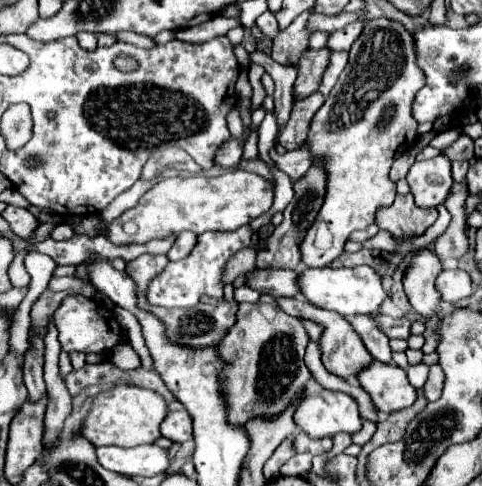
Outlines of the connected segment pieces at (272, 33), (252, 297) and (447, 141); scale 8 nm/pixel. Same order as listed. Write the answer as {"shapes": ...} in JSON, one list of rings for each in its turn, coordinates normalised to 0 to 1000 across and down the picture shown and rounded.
{"shapes":[[[[552,23],[552,27],[544,27],[544,31],[531,39],[531,51],[539,56],[539,64],[544,64],[552,76],[568,80],[568,76],[577,72],[577,47],[573,47],[573,35],[568,35],[560,23]]],[[[506,586],[506,591],[494,591],[485,595],[485,613],[494,623],[500,621],[529,623],[539,613],[539,603]]],[[[929,265],[909,274],[909,278],[894,288],[890,298],[919,311],[925,302],[936,298],[936,294],[946,290],[952,280],[948,265]]]]}

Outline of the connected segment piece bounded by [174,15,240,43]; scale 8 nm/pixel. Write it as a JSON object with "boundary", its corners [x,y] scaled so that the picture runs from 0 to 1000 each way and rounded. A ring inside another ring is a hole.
{"boundary":[[[448,31],[427,47],[415,47],[407,56],[390,56],[390,60],[373,60],[361,64],[361,80],[382,84],[382,88],[419,88],[432,80],[444,80],[452,72],[469,72],[477,60],[494,56],[498,43],[465,35],[465,31]]]}

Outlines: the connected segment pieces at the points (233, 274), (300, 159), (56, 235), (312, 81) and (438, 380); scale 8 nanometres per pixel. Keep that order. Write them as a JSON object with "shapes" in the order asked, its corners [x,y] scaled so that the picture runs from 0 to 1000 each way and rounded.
{"shapes":[[[[523,508],[494,516],[494,525],[481,525],[481,529],[477,529],[477,541],[469,541],[469,558],[461,562],[461,582],[473,586],[473,582],[481,582],[498,562],[523,558],[523,553],[527,553],[527,537],[531,537],[531,512],[523,512]]],[[[562,305],[558,321],[573,335],[573,344],[602,364],[606,377],[614,377],[643,348],[643,323],[635,307],[610,307],[593,319],[579,319],[571,305]]],[[[124,459],[108,477],[106,488],[116,496],[141,494],[154,486],[154,475],[145,463]]],[[[664,101],[664,105],[631,105],[627,109],[627,121],[618,121],[618,130],[610,130],[618,138],[618,163],[614,163],[614,187],[622,195],[643,195],[664,163],[668,163],[668,150],[680,134],[680,101]]],[[[909,751],[892,755],[892,772],[888,772],[888,784],[880,788],[880,817],[888,825],[905,825],[913,817],[913,805],[917,805],[917,788],[921,788],[921,772],[913,763]]]]}

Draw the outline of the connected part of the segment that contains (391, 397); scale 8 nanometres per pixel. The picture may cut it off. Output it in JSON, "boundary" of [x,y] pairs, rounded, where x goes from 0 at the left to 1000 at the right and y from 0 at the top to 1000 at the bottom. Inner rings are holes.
{"boundary":[[[776,743],[759,763],[743,767],[743,784],[784,846],[813,850],[863,825],[863,800],[846,788],[838,759],[826,751]]]}

